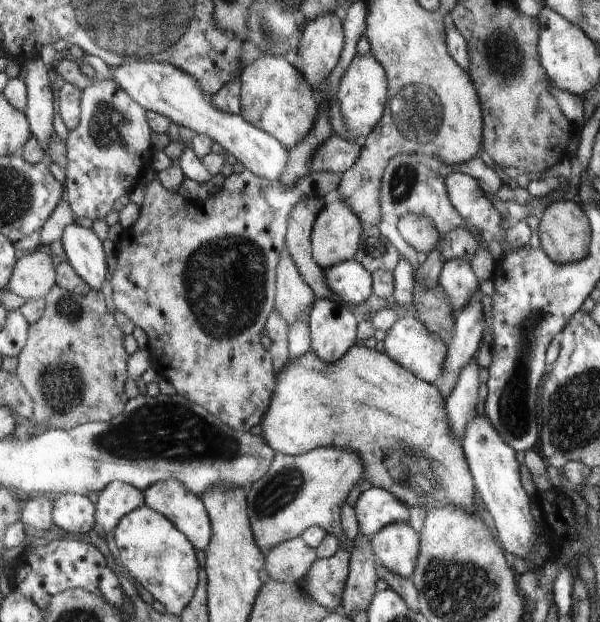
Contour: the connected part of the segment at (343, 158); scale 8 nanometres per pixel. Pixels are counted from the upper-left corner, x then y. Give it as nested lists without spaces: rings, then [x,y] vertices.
[[[334,133],[315,151],[309,161],[310,172],[343,174],[351,169],[360,157],[361,141],[350,142]]]

